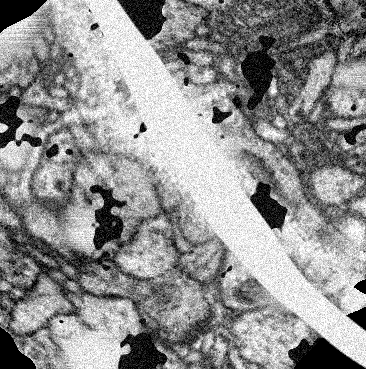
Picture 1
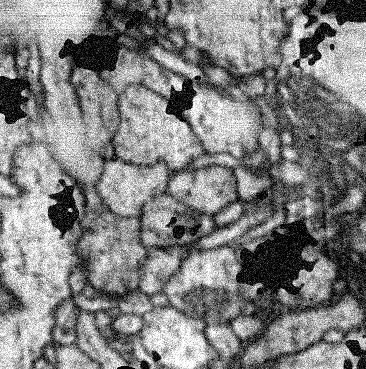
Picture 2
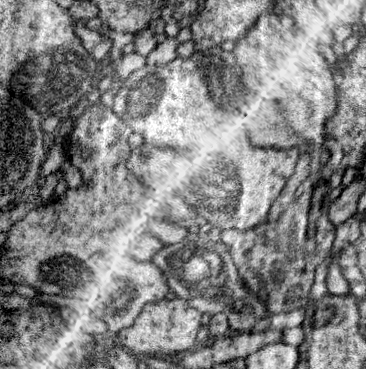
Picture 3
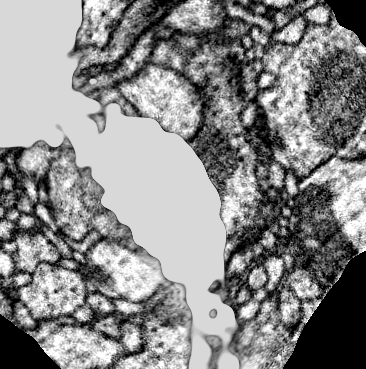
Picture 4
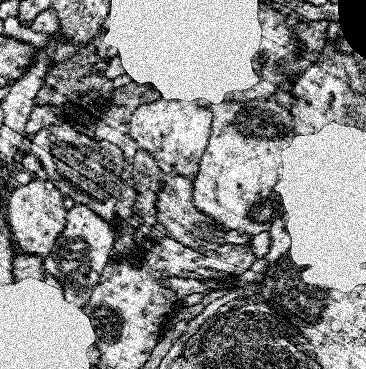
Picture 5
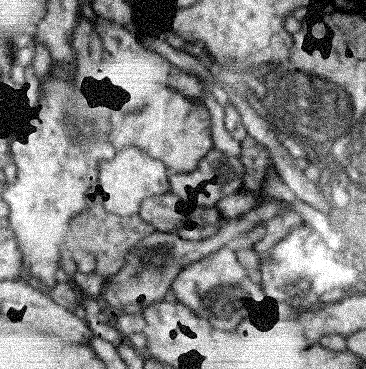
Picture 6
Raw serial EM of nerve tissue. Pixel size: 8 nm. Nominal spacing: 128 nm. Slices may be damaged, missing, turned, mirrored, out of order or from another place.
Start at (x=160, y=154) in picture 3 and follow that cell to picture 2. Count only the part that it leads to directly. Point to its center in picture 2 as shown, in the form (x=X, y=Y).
(x=206, y=191)

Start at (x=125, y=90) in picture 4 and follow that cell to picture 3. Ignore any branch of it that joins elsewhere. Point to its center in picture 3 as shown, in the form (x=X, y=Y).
(x=180, y=106)

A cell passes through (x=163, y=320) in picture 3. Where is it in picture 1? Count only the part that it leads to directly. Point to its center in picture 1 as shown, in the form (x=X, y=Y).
(x=267, y=337)

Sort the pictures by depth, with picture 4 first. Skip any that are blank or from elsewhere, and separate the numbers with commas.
4, 1, 2, 6, 5, 3

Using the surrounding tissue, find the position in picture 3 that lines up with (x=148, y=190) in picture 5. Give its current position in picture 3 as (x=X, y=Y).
(x=171, y=212)

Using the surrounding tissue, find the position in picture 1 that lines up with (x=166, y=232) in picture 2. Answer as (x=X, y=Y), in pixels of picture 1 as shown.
(x=197, y=263)

